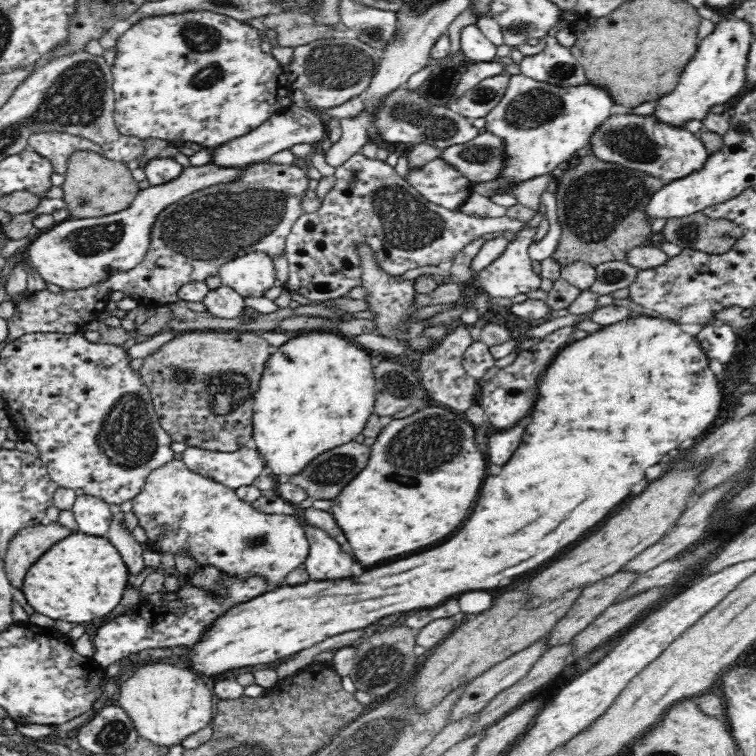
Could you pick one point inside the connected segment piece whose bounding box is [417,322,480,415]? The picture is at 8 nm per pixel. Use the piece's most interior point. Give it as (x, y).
(443, 376)

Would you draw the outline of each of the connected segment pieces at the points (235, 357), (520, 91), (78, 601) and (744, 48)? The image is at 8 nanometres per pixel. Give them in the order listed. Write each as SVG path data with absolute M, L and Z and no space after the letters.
M188 331L176 333L170 342L144 358L139 373L150 390L156 416L173 442L232 453L246 446L252 438L254 394L258 391L264 364L277 351L278 348L270 346L259 332Z
M511 76L500 102L486 118L484 130L502 139L505 165L500 177L518 184L553 171L572 155L588 148L594 130L611 115L614 101L602 86L554 86L524 76Z
M77 530L52 546L52 550L28 570L22 592L36 612L54 620L82 624L106 616L118 606L122 592L127 588L128 572L122 555L106 536L92 536Z
M723 12L722 20L716 23L714 30L699 41L697 51L690 62L681 70L678 84L674 90L657 100L652 118L662 124L683 128L691 121L704 121L712 106L724 105L730 98L742 92L746 84L746 61L754 38L749 24L741 13Z

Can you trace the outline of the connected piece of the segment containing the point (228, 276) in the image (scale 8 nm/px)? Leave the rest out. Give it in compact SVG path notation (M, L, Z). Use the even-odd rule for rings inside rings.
M256 251L225 262L218 276L224 286L233 288L244 298L264 296L277 279L273 257Z

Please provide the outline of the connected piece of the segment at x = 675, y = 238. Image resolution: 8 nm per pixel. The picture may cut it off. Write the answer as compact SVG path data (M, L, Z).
M698 211L682 218L669 218L662 232L665 240L682 249L725 254L740 240L742 229L727 218L710 218Z

